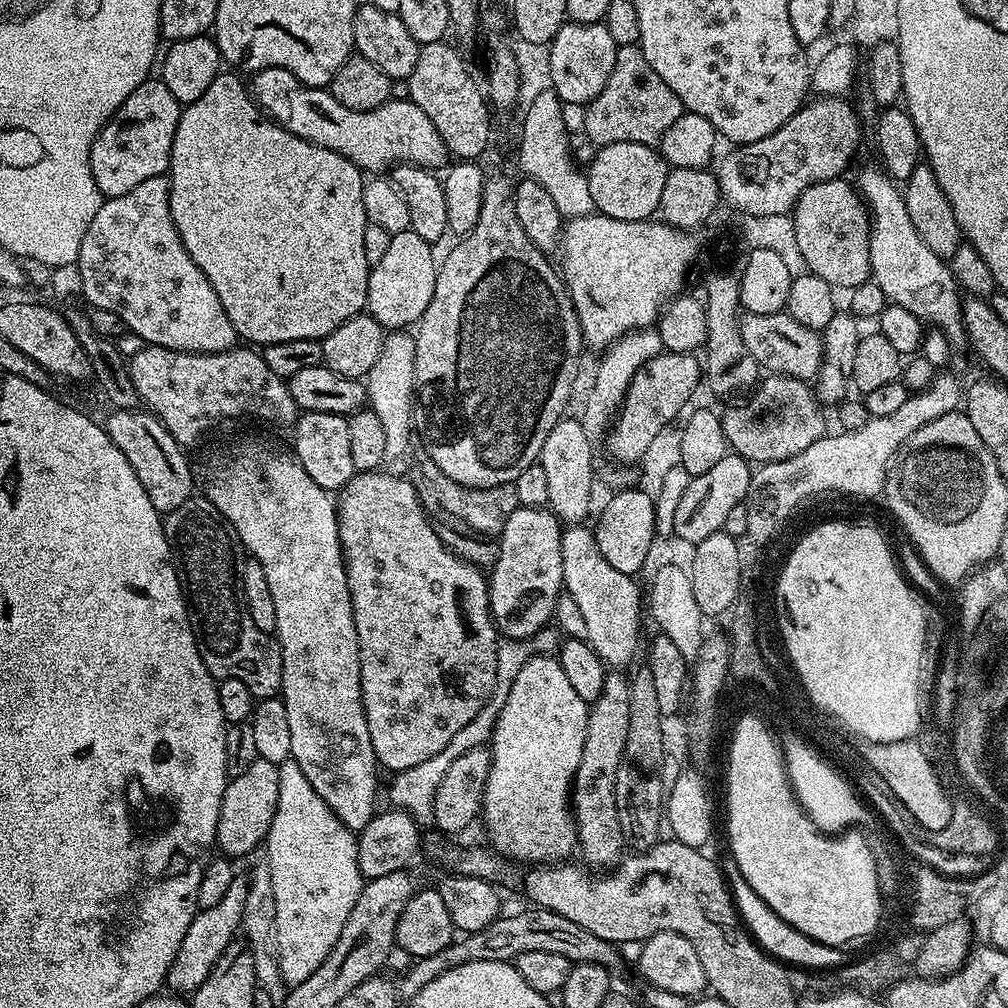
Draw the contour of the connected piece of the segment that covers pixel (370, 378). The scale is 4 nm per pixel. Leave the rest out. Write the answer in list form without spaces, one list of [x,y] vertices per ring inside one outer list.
[[[391,331],[383,342],[381,354],[378,360],[374,362],[365,381],[366,400],[369,409],[376,413],[377,417],[381,419],[382,430],[386,435],[386,455],[387,459],[398,458],[403,453],[404,455],[409,451],[412,438],[410,432],[414,430],[414,393],[416,382],[416,341],[415,337],[410,334],[403,334],[401,331]]]

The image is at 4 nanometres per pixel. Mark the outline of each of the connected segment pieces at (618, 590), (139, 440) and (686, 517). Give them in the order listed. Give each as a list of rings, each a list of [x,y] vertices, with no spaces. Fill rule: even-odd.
[[[568,526],[560,534],[566,595],[578,602],[578,611],[586,622],[588,645],[600,655],[605,665],[631,665],[637,659],[636,647],[640,644],[641,585],[639,588],[633,577],[614,570],[614,566],[602,558],[595,531],[591,527],[584,527]]]
[[[139,407],[118,408],[109,413],[108,421],[103,421],[102,427],[114,446],[126,454],[126,462],[130,462],[134,474],[138,474],[138,482],[142,482],[142,490],[146,490],[146,498],[150,498],[150,506],[167,514],[178,510],[182,502],[192,499],[192,468],[184,457],[185,449],[160,419]]]
[[[729,454],[715,464],[706,474],[698,474],[689,479],[686,494],[678,501],[678,514],[674,514],[672,536],[685,540],[688,546],[702,542],[702,538],[710,538],[710,534],[723,529],[726,518],[734,506],[745,503],[750,490],[750,482],[754,468],[741,456]]]

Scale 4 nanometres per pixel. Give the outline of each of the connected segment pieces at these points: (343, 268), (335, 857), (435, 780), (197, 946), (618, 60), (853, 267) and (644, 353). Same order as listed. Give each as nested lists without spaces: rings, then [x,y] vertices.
[[[222,70],[214,78],[214,82],[206,86],[202,98],[192,104],[183,105],[178,130],[174,130],[174,146],[170,150],[170,166],[166,173],[170,218],[174,218],[174,226],[182,240],[182,246],[186,246],[192,261],[200,267],[202,274],[206,274],[210,286],[214,286],[214,294],[218,294],[218,302],[222,302],[222,310],[226,310],[226,318],[230,318],[241,341],[252,346],[290,342],[294,338],[323,341],[335,328],[342,326],[342,322],[361,315],[368,303],[370,266],[366,262],[366,249],[362,246],[362,234],[366,234],[369,223],[366,210],[362,206],[362,190],[366,180],[361,169],[342,158],[342,154],[306,142],[277,124],[252,99],[245,81],[243,84],[239,78],[241,79],[235,71]]]
[[[289,759],[280,764],[278,774],[278,810],[268,831],[266,861],[272,875],[274,899],[277,902],[278,954],[281,974],[288,986],[306,982],[326,954],[334,950],[338,934],[358,894],[362,894],[366,877],[358,866],[358,836],[347,828],[322,802],[306,782],[298,762]]]
[[[546,627],[537,636],[533,636],[530,643],[506,639],[501,639],[497,643],[498,674],[496,675],[496,685],[486,706],[482,706],[482,710],[478,710],[478,714],[474,714],[474,718],[470,718],[470,722],[466,722],[466,726],[462,726],[462,730],[458,730],[458,734],[454,734],[454,738],[450,738],[450,742],[446,742],[443,750],[439,754],[434,754],[434,758],[426,758],[426,762],[418,762],[418,766],[410,766],[410,770],[402,770],[391,777],[392,785],[388,788],[388,796],[392,799],[391,807],[393,809],[405,811],[421,827],[434,826],[434,794],[438,790],[438,786],[442,786],[442,778],[446,778],[446,770],[450,770],[451,764],[457,758],[462,758],[462,754],[466,754],[466,750],[481,748],[489,743],[492,725],[495,724],[498,714],[510,694],[510,686],[514,686],[514,678],[518,678],[518,670],[522,670],[522,666],[533,653],[555,653],[558,648],[558,639],[556,640],[555,635],[557,636],[557,633],[551,627]]]
[[[238,874],[230,882],[226,894],[216,905],[203,909],[190,922],[190,930],[186,930],[186,938],[182,938],[182,946],[178,946],[178,954],[174,954],[174,962],[168,971],[166,981],[167,987],[176,994],[191,994],[210,978],[210,970],[214,966],[224,951],[234,944],[236,934],[241,931],[243,922],[243,910],[245,909],[246,894],[249,877],[244,874]]]
[[[621,44],[616,49],[614,70],[610,70],[610,78],[606,78],[606,86],[602,86],[602,94],[594,98],[585,107],[586,126],[583,135],[593,145],[603,146],[614,142],[638,142],[649,146],[659,145],[660,139],[678,122],[686,109],[658,78],[658,73],[650,62],[646,62],[646,54],[636,44]]]
[[[847,179],[820,180],[810,185],[796,200],[796,207],[790,215],[793,218],[795,233],[798,238],[799,249],[805,259],[805,266],[811,275],[822,278],[833,289],[851,290],[870,280],[872,267],[870,266],[870,230],[872,225],[868,209],[857,189]]]
[[[655,327],[637,328],[626,332],[619,340],[603,349],[596,366],[596,381],[594,386],[590,388],[589,397],[586,398],[582,407],[582,413],[584,413],[582,423],[589,433],[596,434],[600,431],[603,433],[609,427],[610,421],[620,410],[620,403],[624,401],[624,395],[634,378],[634,374],[646,362],[650,362],[650,358],[659,356],[663,351],[665,351],[664,343]]]

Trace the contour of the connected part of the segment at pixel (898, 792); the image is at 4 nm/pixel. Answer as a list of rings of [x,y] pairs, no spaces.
[[[919,739],[899,740],[893,744],[874,742],[862,752],[862,758],[868,763],[868,768],[889,788],[891,799],[900,806],[909,817],[911,815],[922,827],[925,833],[938,832],[951,820],[952,797],[949,789],[944,789],[937,775],[934,760],[924,753]]]

